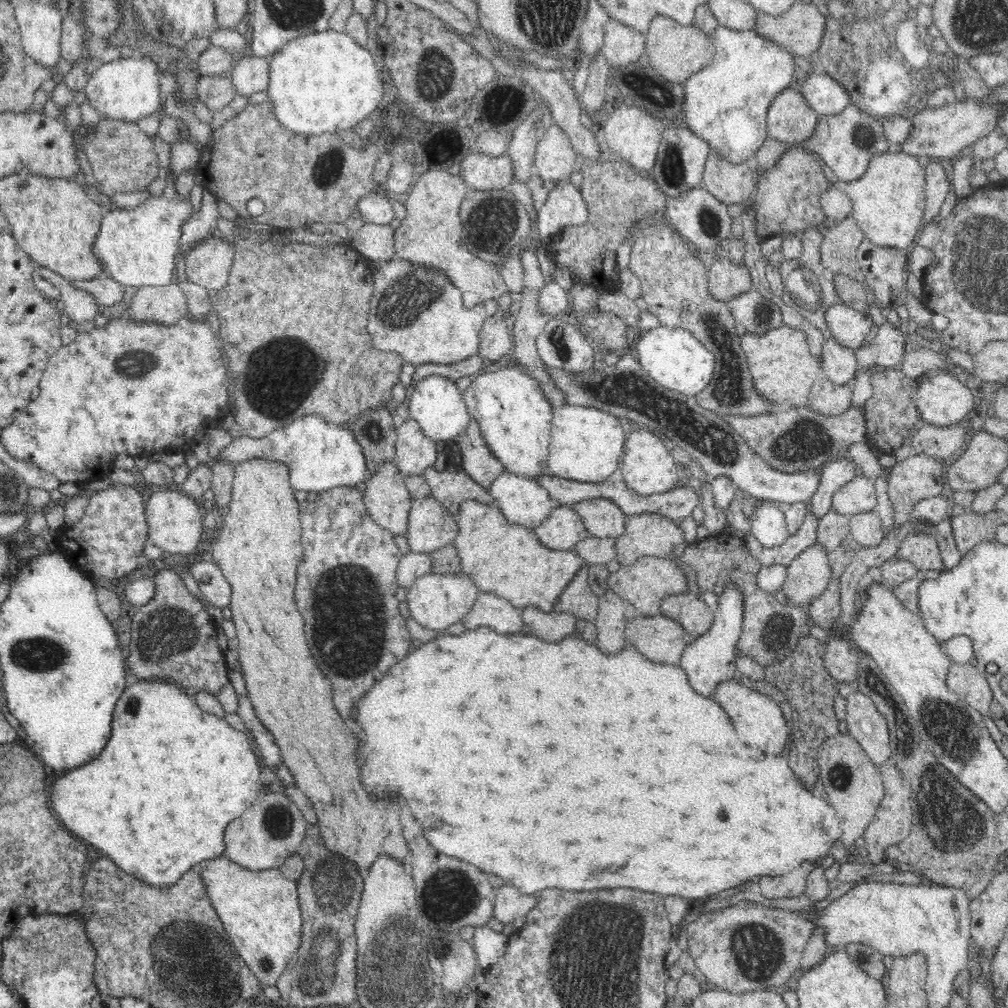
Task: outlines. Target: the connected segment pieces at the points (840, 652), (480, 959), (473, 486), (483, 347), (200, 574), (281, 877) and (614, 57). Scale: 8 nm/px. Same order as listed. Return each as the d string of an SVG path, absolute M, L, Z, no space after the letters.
M832 640L827 642L826 654L821 662L836 682L850 683L858 675L858 653L846 640Z
M487 924L476 926L471 943L477 955L477 966L485 971L495 966L504 957L508 942L508 937L494 932Z
M429 467L422 477L431 489L431 497L441 502L454 516L460 511L460 502L474 500L488 505L494 505L494 499L488 490L468 474L463 472L440 471Z
M502 314L486 320L478 337L480 337L480 350L477 354L488 366L499 365L510 355L513 340L511 330L508 329Z
M207 558L194 562L188 570L198 583L206 602L219 606L221 609L230 606L232 588L214 560Z
M224 854L212 860L205 860L195 866L206 887L206 895L225 925L225 930L236 946L241 960L257 977L260 984L274 986L280 976L287 970L293 955L301 946L303 918L299 907L297 881L292 881L283 874L279 868L266 870L250 870L242 865L232 862Z
M612 19L605 25L603 54L611 68L638 63L645 52L645 35Z

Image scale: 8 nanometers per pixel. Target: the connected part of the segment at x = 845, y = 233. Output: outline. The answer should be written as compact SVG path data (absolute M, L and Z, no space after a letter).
M854 216L839 220L834 228L823 234L820 250L824 267L833 273L842 273L864 284L865 276L856 261L856 250L866 238L856 225Z

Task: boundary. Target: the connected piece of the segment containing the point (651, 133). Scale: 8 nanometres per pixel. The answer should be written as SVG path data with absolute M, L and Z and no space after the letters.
M620 106L610 113L603 124L604 138L610 149L615 152L623 162L628 162L641 173L652 170L656 162L661 133L658 131L658 124L652 116L648 116L644 110L636 106Z

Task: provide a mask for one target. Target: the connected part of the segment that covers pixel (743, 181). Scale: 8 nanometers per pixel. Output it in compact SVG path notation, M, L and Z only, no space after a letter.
M712 149L706 164L702 185L716 199L728 206L748 201L756 189L756 173L745 163L734 164Z

